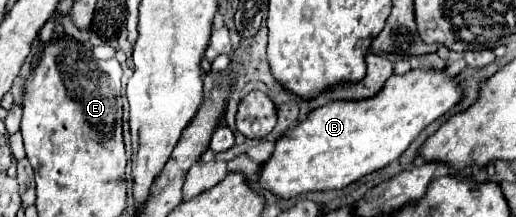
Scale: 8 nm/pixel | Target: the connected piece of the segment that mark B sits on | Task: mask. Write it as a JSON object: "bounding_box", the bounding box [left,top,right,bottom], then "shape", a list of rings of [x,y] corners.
{"bounding_box":[258,70,462,200],"shape":[[[410,70],[404,76],[390,76],[382,86],[378,96],[370,100],[336,100],[328,102],[308,114],[304,122],[300,122],[290,134],[284,134],[276,140],[276,148],[268,162],[262,164],[258,174],[258,184],[264,190],[270,190],[280,200],[298,198],[308,192],[316,190],[334,190],[344,188],[362,176],[388,166],[390,162],[398,160],[400,154],[410,146],[410,142],[434,120],[446,114],[454,104],[462,98],[462,88],[458,82],[444,72],[434,70]]]}

